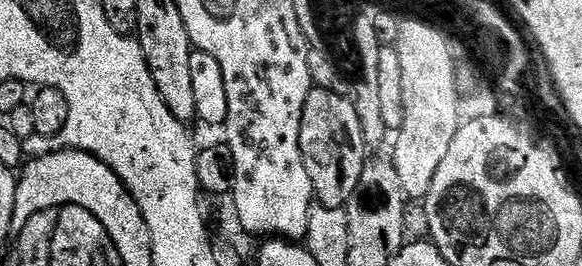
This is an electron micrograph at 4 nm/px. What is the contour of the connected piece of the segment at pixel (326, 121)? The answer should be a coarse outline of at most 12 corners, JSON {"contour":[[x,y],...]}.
{"contour":[[312,88],[299,146],[314,200],[342,210],[369,150],[354,100]]}

